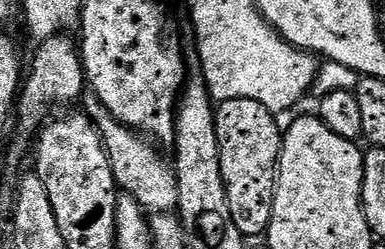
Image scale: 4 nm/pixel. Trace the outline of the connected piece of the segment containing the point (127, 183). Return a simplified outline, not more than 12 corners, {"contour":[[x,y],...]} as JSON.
{"contour":[[86,115],[103,135],[116,185],[155,214],[179,207],[179,183],[150,139],[110,116]]}

